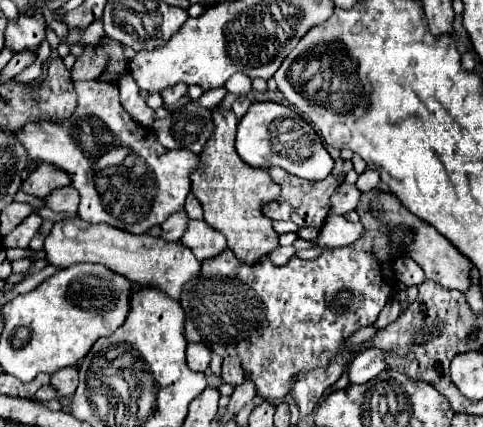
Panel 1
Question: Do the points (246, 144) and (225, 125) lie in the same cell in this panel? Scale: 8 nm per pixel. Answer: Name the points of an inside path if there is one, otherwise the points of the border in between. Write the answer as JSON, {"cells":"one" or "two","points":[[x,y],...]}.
{"cells":"two","points":[[238,119],[235,144],[237,154],[239,154],[239,156],[247,164],[249,164],[249,166],[252,166],[253,168],[268,169]]}

